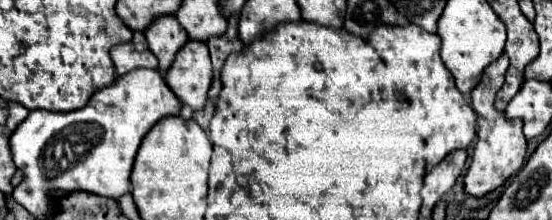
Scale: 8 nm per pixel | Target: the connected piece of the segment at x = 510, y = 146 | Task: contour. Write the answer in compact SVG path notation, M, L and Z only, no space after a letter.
M501 55L495 63L491 63L485 69L483 79L471 93L471 107L477 113L477 145L475 145L467 175L465 175L465 193L471 197L485 197L487 193L495 191L509 177L513 177L523 167L523 161L525 161L527 139L521 131L523 123L519 119L507 119L505 113L495 111L495 107L493 107L495 93L503 85L507 67L509 67L509 59L505 55Z

